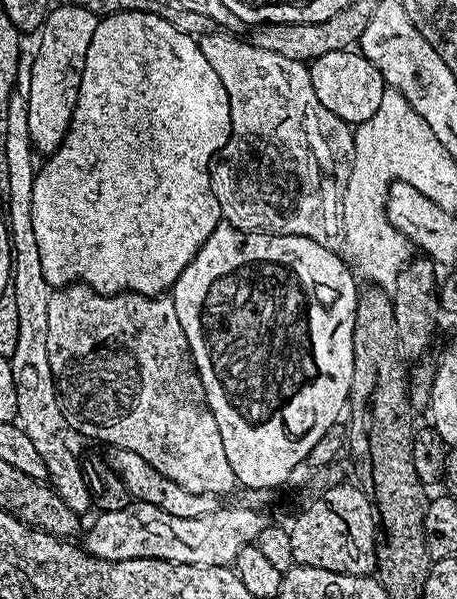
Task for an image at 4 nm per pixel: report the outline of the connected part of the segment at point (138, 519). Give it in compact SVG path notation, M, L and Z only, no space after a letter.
M132 500L131 505L121 511L99 513L81 545L95 557L110 561L152 557L176 561L178 565L230 566L241 547L255 544L257 535L269 523L268 518L259 513L262 512L258 508L240 503L232 509L221 507L197 519L181 519L181 515L169 515L169 511L153 507L153 503Z

